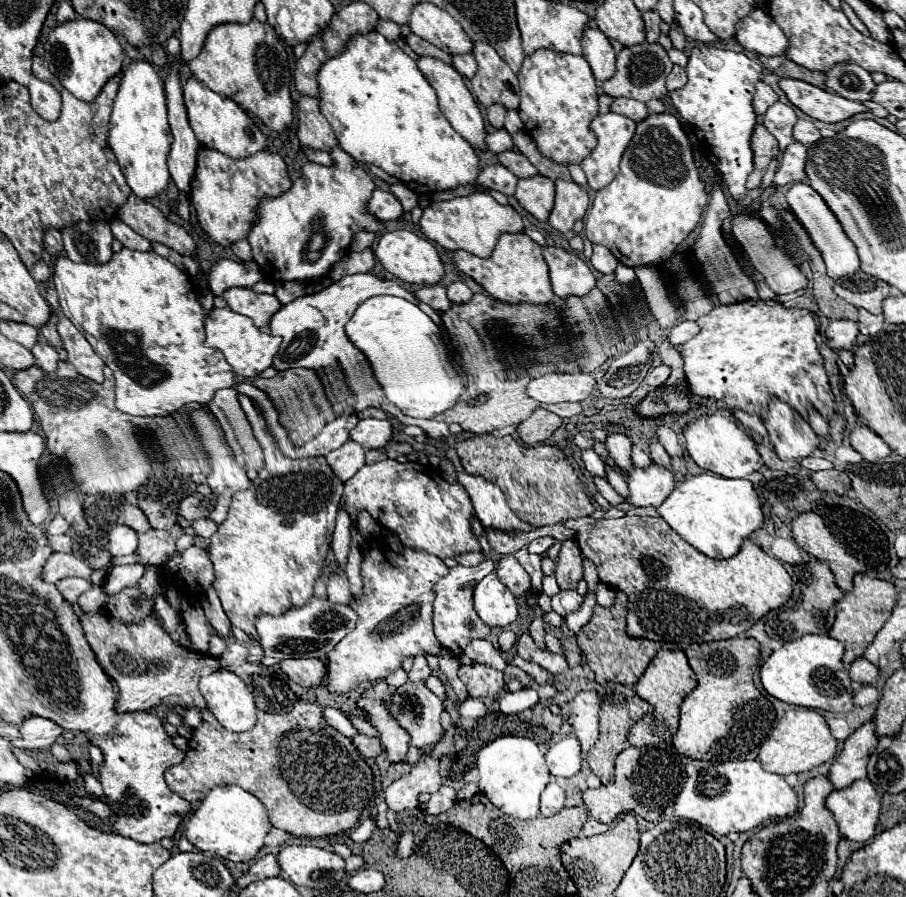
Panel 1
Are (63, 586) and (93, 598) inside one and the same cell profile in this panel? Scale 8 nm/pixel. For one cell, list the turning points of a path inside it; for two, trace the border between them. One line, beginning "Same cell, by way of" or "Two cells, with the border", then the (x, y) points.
Two cells, with the border (76, 606), (77, 600), (80, 598), (80, 595), (83, 595), (88, 589), (91, 589), (93, 585)

